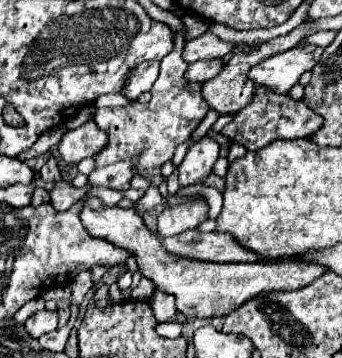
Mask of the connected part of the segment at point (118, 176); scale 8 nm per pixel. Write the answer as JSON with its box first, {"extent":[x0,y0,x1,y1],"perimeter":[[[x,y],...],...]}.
{"extent":[88,164,132,188],"perimeter":[[[110,164],[110,166],[104,166],[104,168],[96,168],[92,170],[92,174],[88,176],[88,182],[90,186],[104,186],[104,188],[124,188],[132,178],[132,172],[130,172],[130,164]]]}

